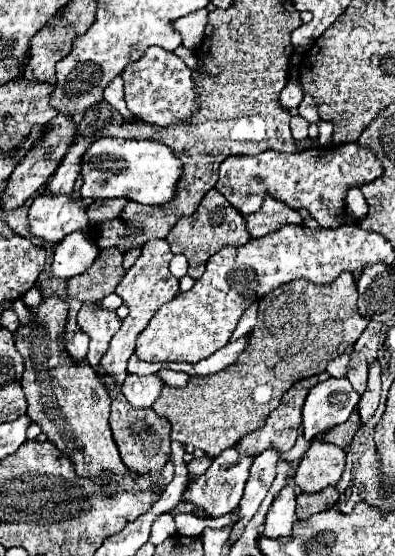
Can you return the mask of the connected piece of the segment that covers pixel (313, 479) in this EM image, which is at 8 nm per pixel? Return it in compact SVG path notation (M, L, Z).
M315 439L301 457L295 471L295 485L305 493L317 493L341 479L345 451L333 443Z

